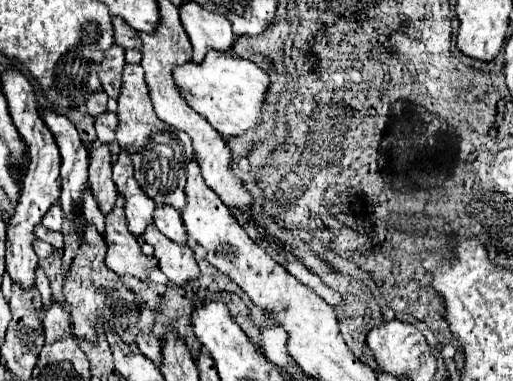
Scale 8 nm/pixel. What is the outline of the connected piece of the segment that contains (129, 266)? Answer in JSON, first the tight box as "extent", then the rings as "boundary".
{"extent":[106,196,158,280],"boundary":[[[118,196],[116,206],[106,214],[106,236],[108,256],[106,266],[120,276],[134,276],[138,280],[148,280],[150,272],[158,268],[154,256],[144,256],[140,244],[126,228],[124,218],[124,198]]]}

